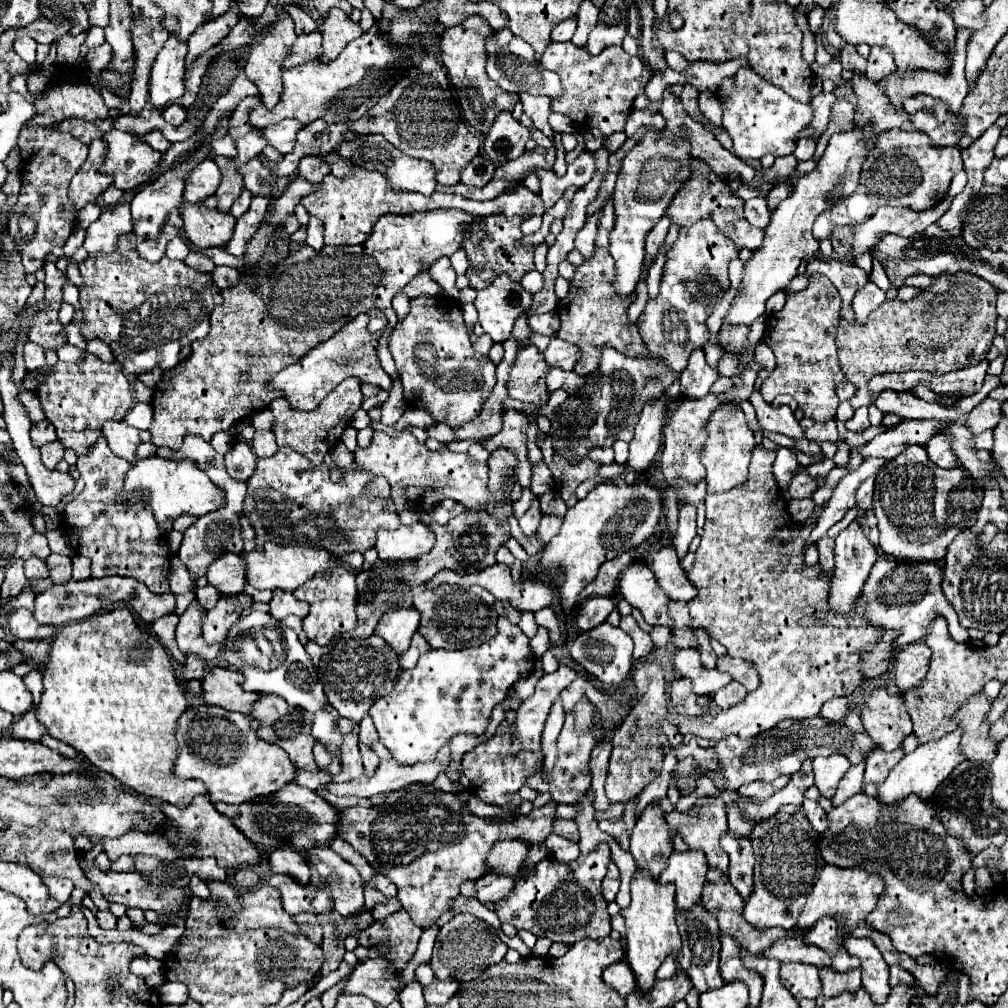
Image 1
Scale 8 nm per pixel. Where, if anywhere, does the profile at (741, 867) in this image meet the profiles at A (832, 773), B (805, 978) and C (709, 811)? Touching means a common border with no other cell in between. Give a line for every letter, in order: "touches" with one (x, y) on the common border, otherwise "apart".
A: apart
B: apart
C: touches (725, 851)

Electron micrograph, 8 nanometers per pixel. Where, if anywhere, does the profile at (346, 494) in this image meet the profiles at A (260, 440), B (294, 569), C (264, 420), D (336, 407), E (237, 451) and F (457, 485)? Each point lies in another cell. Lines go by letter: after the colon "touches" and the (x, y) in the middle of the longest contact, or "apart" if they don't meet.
A: touches (269, 455)
B: touches (298, 544)
C: apart
D: touches (301, 454)
E: touches (255, 470)
F: touches (366, 470)

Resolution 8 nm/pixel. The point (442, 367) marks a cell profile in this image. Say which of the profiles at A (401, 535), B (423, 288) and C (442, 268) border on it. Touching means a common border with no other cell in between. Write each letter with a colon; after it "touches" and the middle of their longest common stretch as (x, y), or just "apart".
A: apart
B: touches (428, 295)
C: touches (450, 298)

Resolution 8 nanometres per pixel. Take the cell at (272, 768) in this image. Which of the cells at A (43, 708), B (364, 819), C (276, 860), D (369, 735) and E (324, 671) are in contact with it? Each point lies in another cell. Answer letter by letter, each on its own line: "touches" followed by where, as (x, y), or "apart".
A: touches (176, 753)
B: apart
C: apart
D: apart
E: apart

